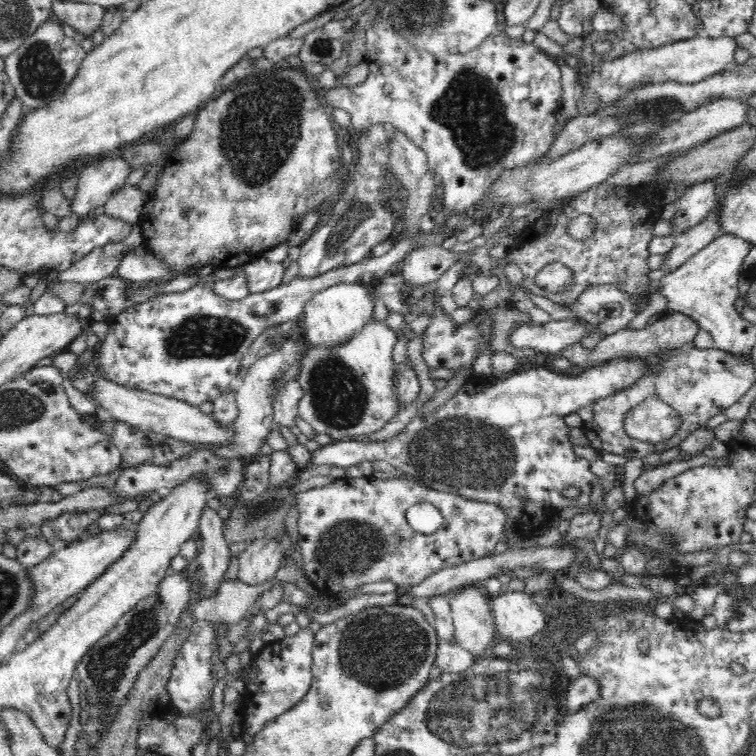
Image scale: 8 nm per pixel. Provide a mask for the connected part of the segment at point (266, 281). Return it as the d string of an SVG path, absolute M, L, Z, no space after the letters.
M263 257L253 259L243 266L246 276L248 276L251 294L264 293L266 290L280 286L280 284L283 284L287 270L285 262L269 262Z

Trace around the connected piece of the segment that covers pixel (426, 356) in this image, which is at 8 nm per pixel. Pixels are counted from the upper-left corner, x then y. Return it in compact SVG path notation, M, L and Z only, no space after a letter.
M464 262L455 263L438 281L434 283L435 287L435 312L430 316L431 320L423 334L423 342L421 345L421 356L430 369L444 368L453 371L455 374L465 369L474 370L476 359L484 354L485 350L494 356L497 351L491 350L491 340L493 339L493 320L496 312L520 312L516 308L514 302L508 301L504 306L497 306L494 309L481 310L478 309L477 315L464 322L456 323L452 314L444 312L440 305L441 299L448 292L452 292L455 284L460 279L460 272L465 268Z

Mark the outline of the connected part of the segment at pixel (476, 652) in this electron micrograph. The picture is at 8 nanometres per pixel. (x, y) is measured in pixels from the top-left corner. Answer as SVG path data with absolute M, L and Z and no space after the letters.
M475 584L464 585L451 593L455 639L474 657L488 655L496 642L490 601Z

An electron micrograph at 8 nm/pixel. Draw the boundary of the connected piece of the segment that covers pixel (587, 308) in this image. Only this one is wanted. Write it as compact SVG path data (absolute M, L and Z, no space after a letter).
M594 284L588 286L586 290L580 294L580 297L570 305L562 305L567 307L578 317L578 320L589 322L599 326L605 334L614 334L619 330L628 328L628 324L642 312L638 307L640 301L634 299L630 293L618 289L614 284Z

